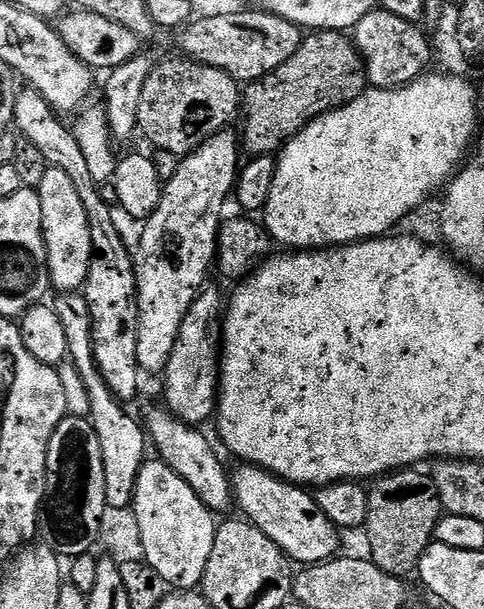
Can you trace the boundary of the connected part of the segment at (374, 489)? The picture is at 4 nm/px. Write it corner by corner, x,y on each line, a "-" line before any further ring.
407,469
407,470
397,470
395,473
385,474
381,478
377,478
368,489
368,503
367,503
367,519
365,521
364,530
368,535
368,540
370,541
371,557
372,561
376,566
379,567
381,574
389,577
398,577
401,579
407,578
406,575
412,574
419,568
421,555
425,553
428,546
433,542
435,536
435,530
437,524
440,522
440,518
444,515
443,509
441,507
441,500
438,498
438,489
435,487
431,476
429,474
418,473
419,470

